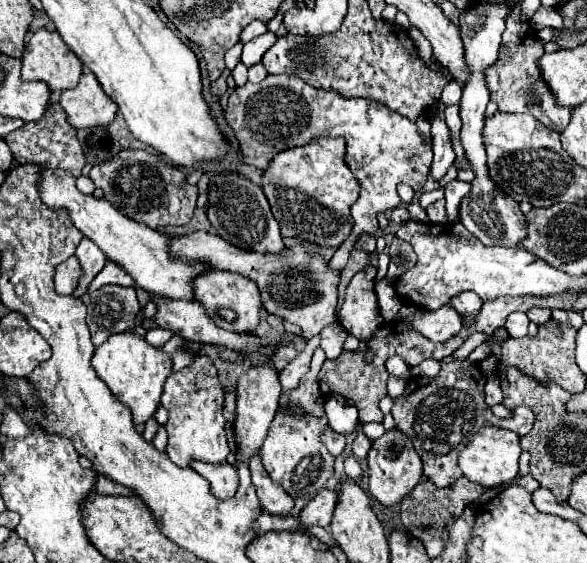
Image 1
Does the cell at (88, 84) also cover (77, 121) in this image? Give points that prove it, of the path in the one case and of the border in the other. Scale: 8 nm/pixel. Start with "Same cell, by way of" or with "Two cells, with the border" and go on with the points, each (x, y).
Same cell, by way of (82, 103)

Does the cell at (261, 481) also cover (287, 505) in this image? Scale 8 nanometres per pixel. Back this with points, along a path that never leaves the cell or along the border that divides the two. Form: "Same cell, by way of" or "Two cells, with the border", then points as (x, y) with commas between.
Same cell, by way of (274, 494)

